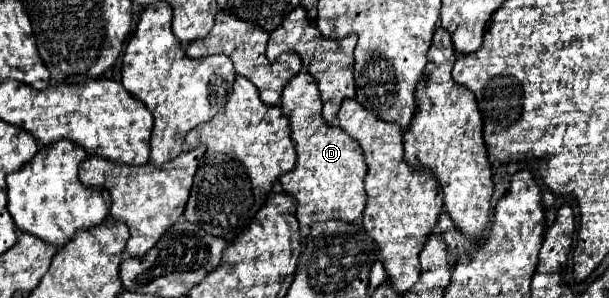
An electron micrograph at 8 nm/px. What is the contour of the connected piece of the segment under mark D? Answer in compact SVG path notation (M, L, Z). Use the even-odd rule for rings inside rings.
M300 71L284 87L280 107L290 121L290 137L298 155L296 169L282 175L280 185L286 195L292 195L298 201L298 223L302 227L310 227L316 223L316 219L330 217L346 223L358 223L366 205L366 191L362 183L366 175L366 163L360 145L340 127L328 125L322 119L320 93L314 85L314 79L306 71Z

